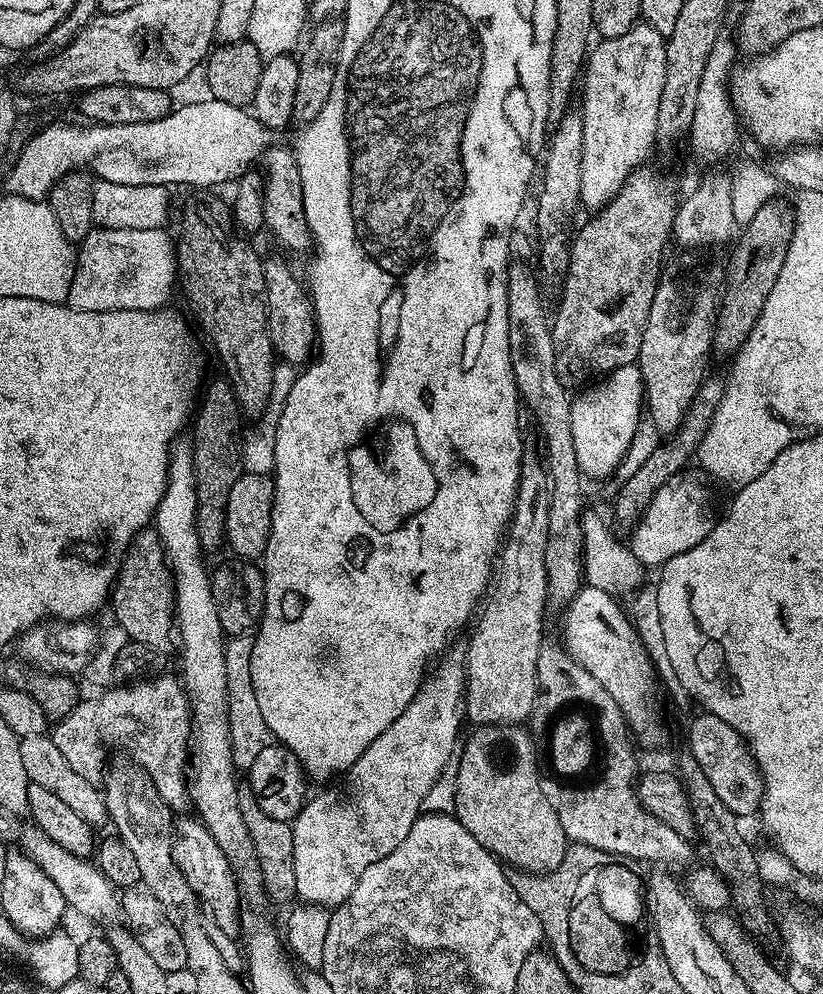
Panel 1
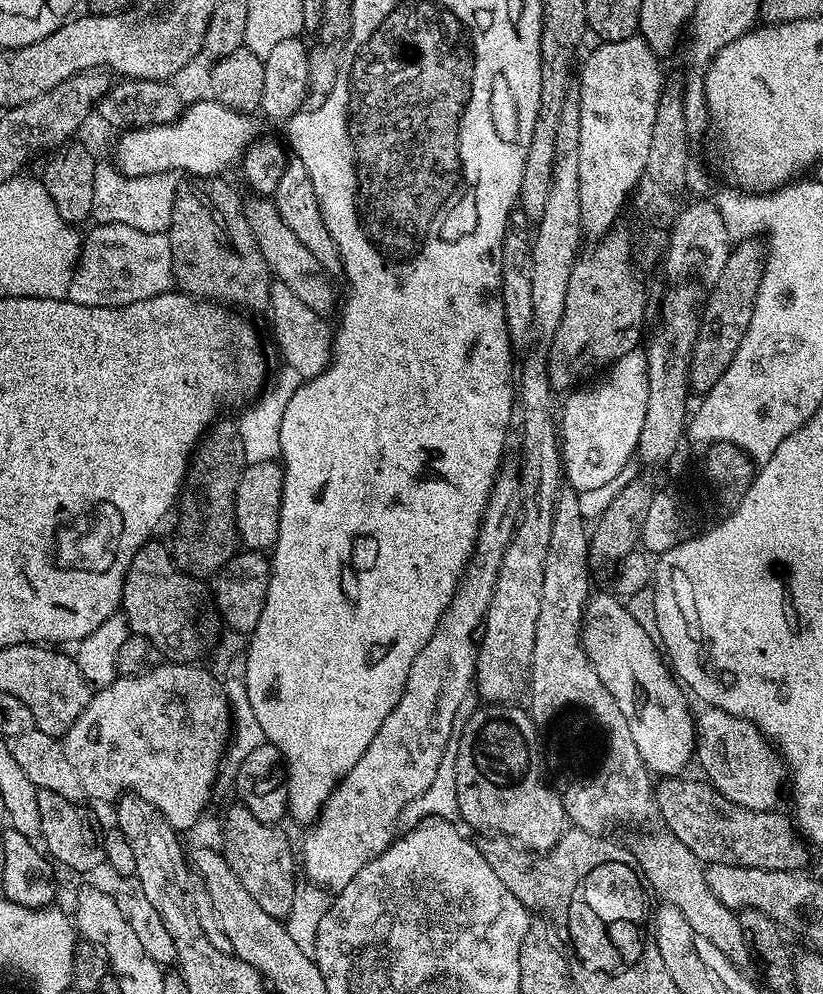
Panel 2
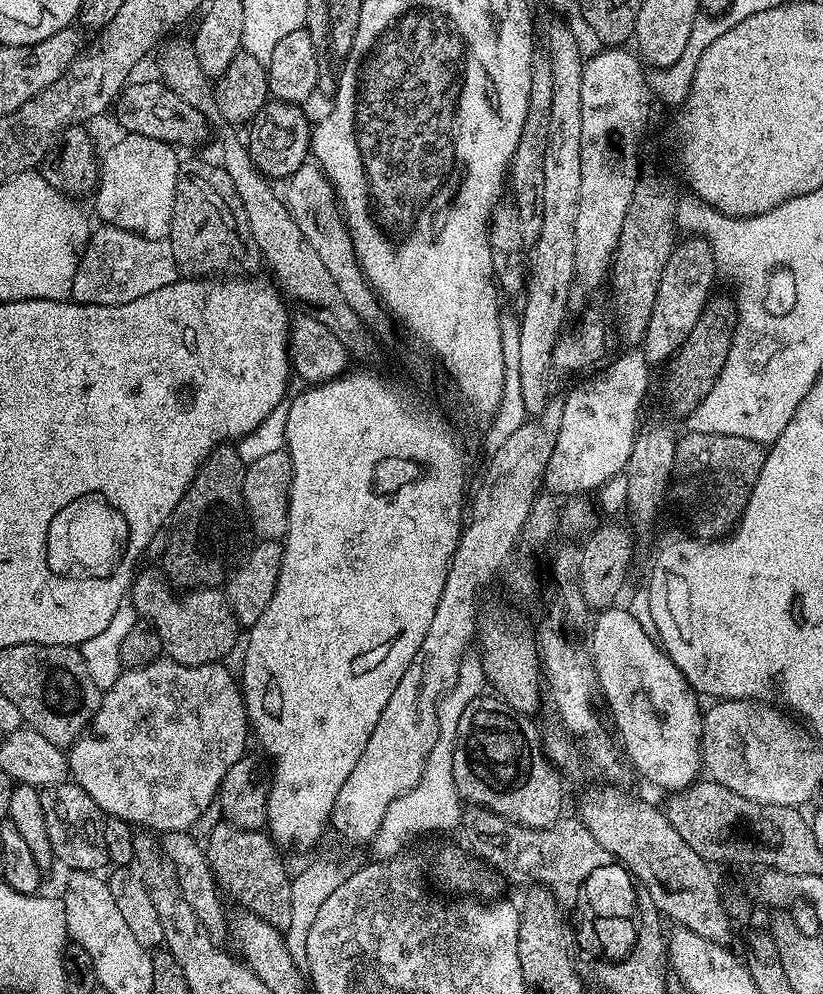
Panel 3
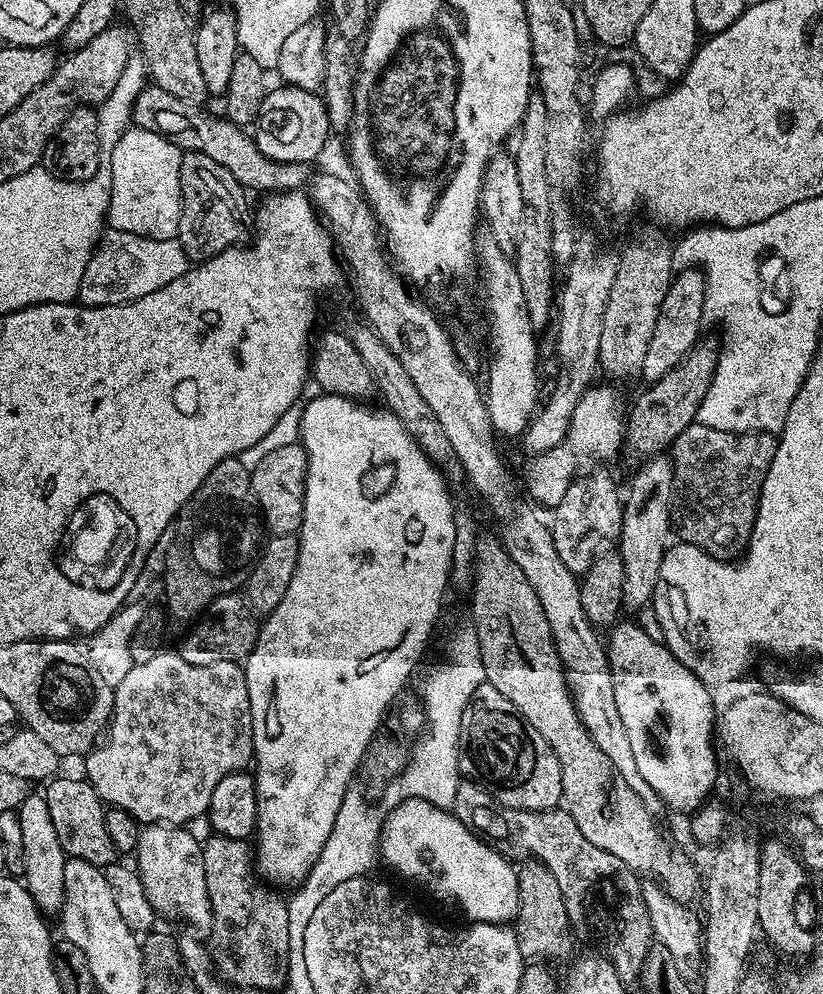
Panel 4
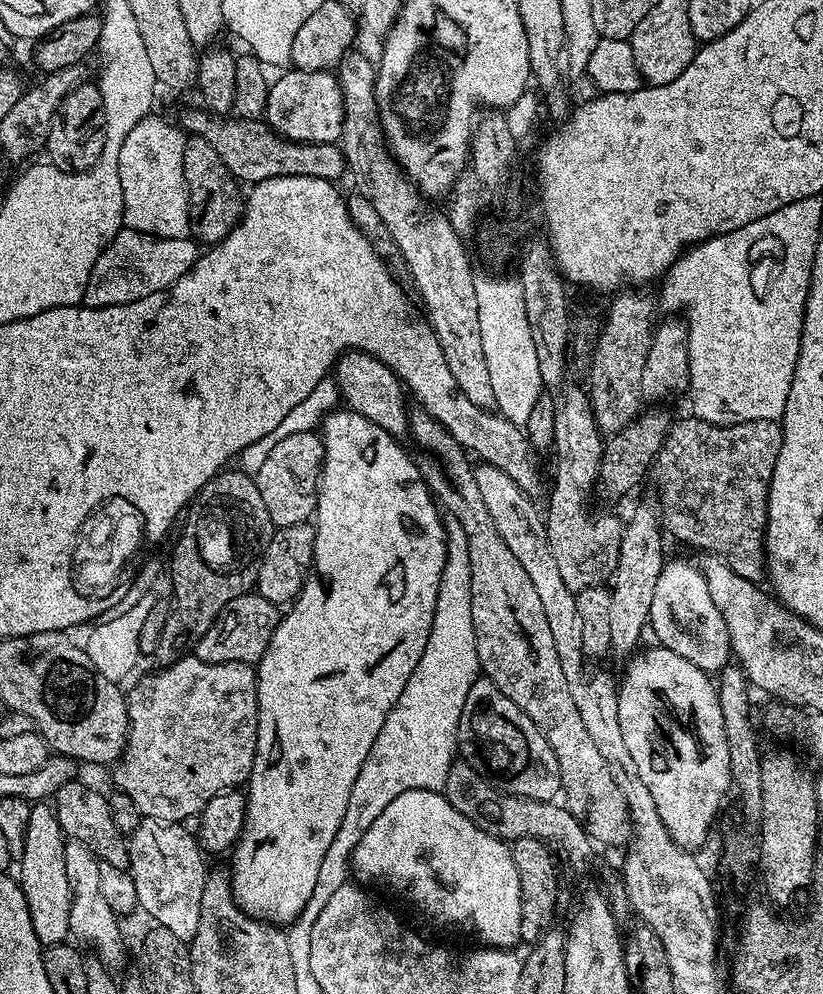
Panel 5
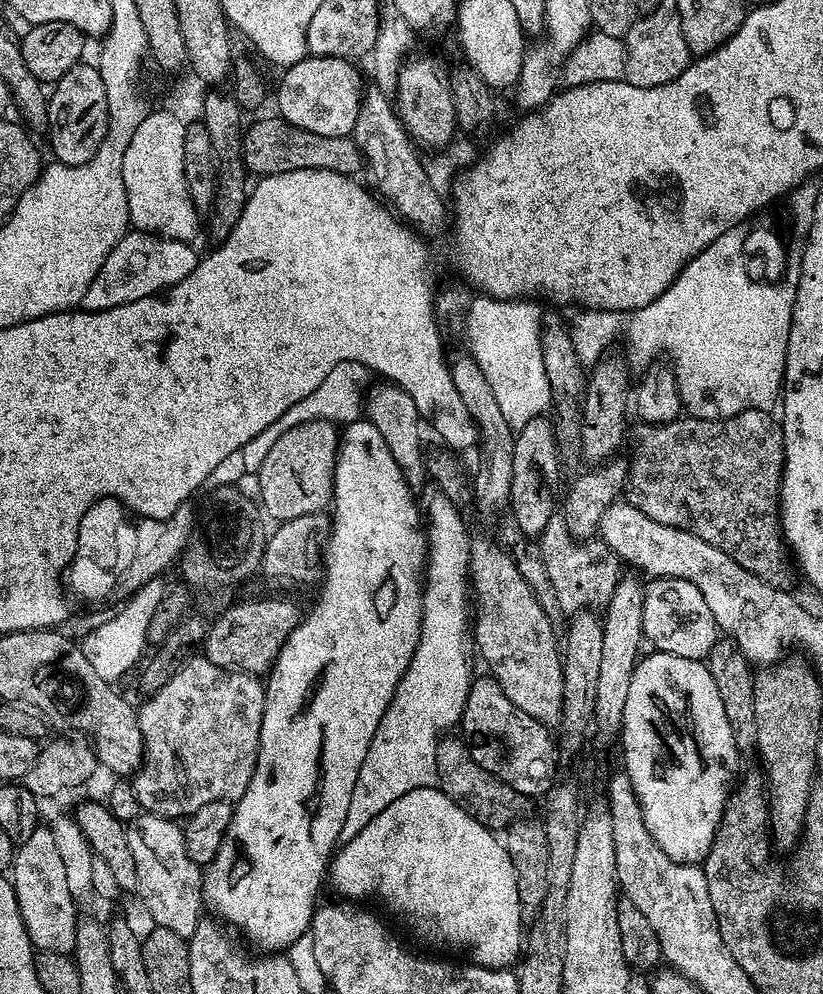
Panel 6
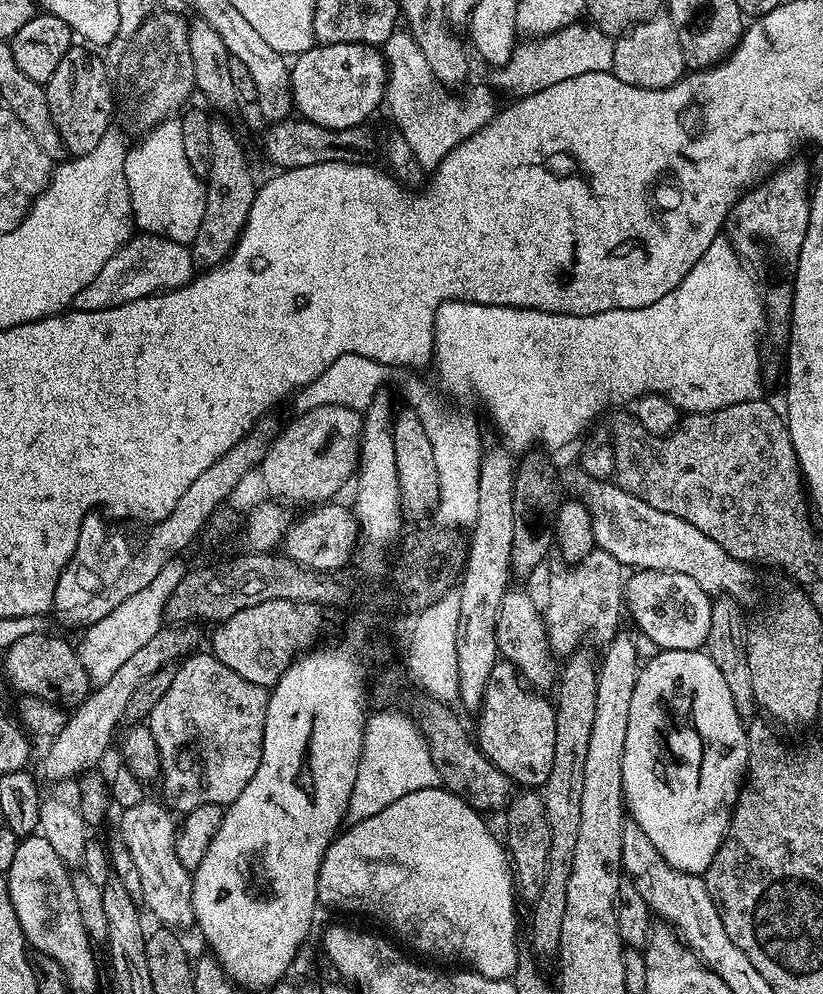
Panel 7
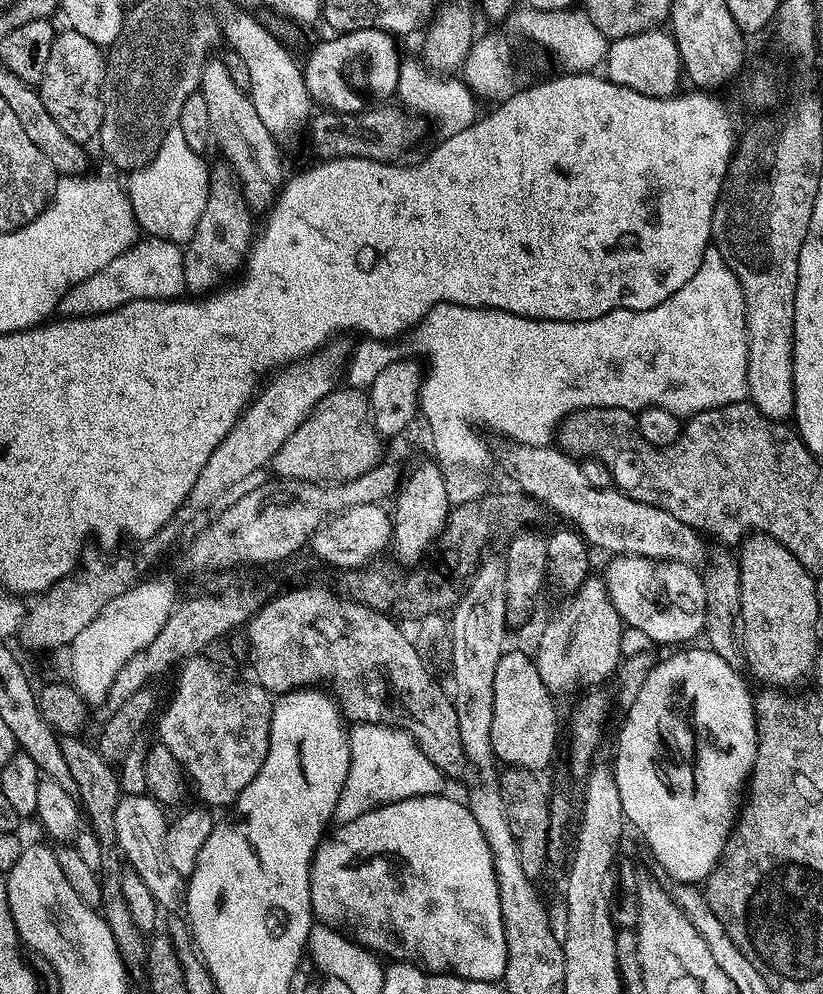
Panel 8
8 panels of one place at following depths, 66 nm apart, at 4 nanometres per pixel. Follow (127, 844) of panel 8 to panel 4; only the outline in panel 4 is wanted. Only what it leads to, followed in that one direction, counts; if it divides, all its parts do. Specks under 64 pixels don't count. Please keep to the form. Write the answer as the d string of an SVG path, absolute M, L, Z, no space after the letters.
M175 824L141 827L134 851L134 867L142 878L146 898L150 898L150 906L157 914L161 917L177 916L193 928L189 928L193 933L207 934L212 930L212 911L206 894L206 870L202 866L204 849L201 841L196 841L188 830Z

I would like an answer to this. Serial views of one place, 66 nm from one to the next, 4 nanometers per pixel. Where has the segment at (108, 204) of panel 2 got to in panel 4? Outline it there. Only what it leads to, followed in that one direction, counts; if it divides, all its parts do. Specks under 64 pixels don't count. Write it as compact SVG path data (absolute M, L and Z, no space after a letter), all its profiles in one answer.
M130 126L126 129L106 160L110 170L107 227L119 232L133 232L151 240L177 239L182 210L181 155L178 145L152 128Z

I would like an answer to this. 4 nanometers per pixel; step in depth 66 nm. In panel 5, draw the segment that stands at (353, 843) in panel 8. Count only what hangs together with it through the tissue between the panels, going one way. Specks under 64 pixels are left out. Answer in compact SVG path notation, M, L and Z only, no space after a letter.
M419 788L418 790L406 790L406 794L398 794L398 798L394 798L394 802L390 802L390 806L386 806L386 810L382 810L382 814L378 814L378 818L374 818L374 822L370 822L370 830L366 830L366 834L362 834L362 842L358 842L358 846L352 852L350 872L361 885L381 884L382 887L397 892L406 903L413 904L430 923L437 924L440 928L465 928L466 931L473 932L480 939L477 941L481 945L490 948L511 949L512 943L520 940L522 890L518 886L518 866L514 866L511 847L505 841L474 826L474 822L470 822L470 818L466 818L466 814L454 810L454 806L450 806L443 791L431 792L425 788Z

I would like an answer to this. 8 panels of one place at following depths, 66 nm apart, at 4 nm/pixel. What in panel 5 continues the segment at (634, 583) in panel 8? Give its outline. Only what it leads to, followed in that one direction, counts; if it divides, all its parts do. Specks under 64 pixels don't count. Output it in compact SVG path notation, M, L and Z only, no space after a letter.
M669 559L654 589L654 602L650 606L650 627L654 630L659 647L674 650L686 662L694 662L703 672L719 673L730 660L728 630L710 590L706 578L695 563Z

